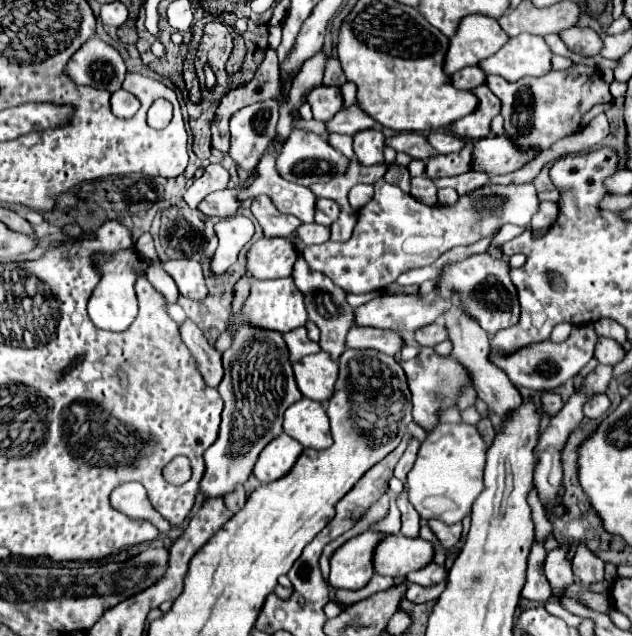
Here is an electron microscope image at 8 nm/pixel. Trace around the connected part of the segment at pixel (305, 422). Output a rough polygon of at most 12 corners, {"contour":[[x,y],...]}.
{"contour":[[300,398],[284,414],[284,432],[304,448],[332,444],[322,402]]}

